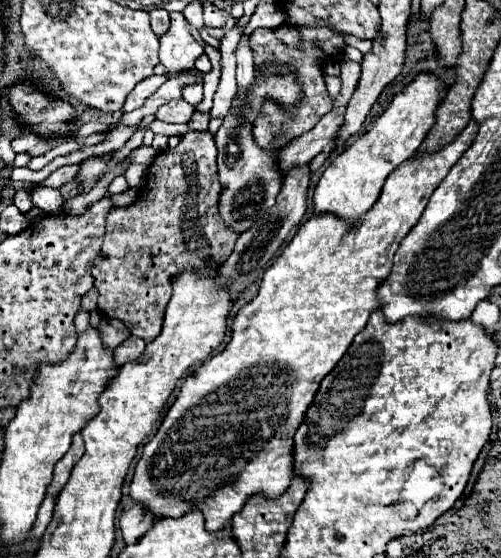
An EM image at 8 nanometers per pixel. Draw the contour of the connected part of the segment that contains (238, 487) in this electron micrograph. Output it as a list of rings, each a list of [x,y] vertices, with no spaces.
[[[471,120],[465,130],[439,152],[423,154],[419,160],[401,164],[389,174],[379,200],[361,220],[349,224],[335,216],[313,216],[297,230],[283,254],[265,270],[257,296],[237,312],[231,326],[231,342],[185,380],[161,428],[153,440],[145,444],[131,482],[129,496],[133,502],[149,510],[155,520],[181,518],[189,510],[199,508],[209,534],[217,534],[251,496],[263,494],[275,500],[289,488],[293,480],[293,458],[289,458],[289,454],[293,450],[297,424],[301,424],[305,410],[313,402],[319,382],[335,368],[355,334],[365,328],[371,312],[379,308],[375,290],[389,276],[399,242],[417,224],[437,184],[461,158],[463,150],[471,146],[475,132],[477,124]]]

